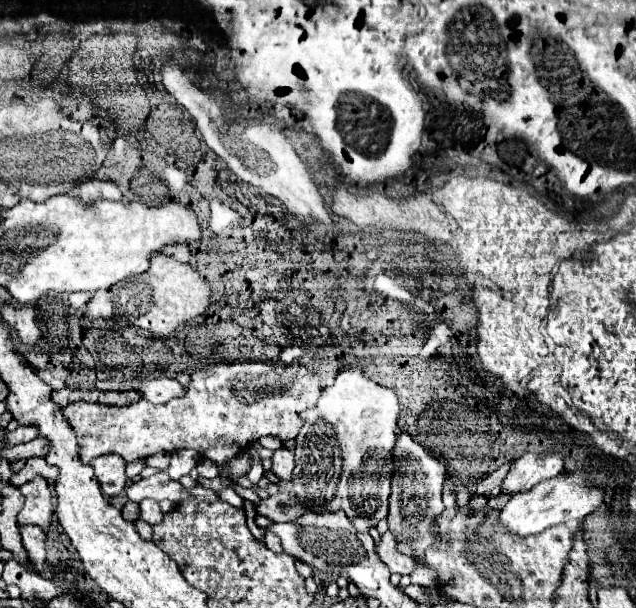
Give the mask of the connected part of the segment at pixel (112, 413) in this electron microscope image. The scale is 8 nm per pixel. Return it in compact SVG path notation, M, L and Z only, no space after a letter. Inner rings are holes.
M294 350L294 354L286 354L282 362L278 360L274 364L248 360L208 366L192 374L192 382L182 400L170 400L164 406L154 406L148 400L130 406L78 400L68 404L62 412L78 436L82 448L80 458L84 464L106 454L118 454L126 462L132 462L158 452L172 454L192 448L200 456L208 456L212 462L222 466L236 454L242 454L246 444L260 436L270 434L280 440L292 440L298 436L302 428L300 412L312 408L320 396L318 376L304 368L300 358L298 350ZM228 384L232 384L232 390ZM230 398L234 404L244 404L244 408L232 408Z

